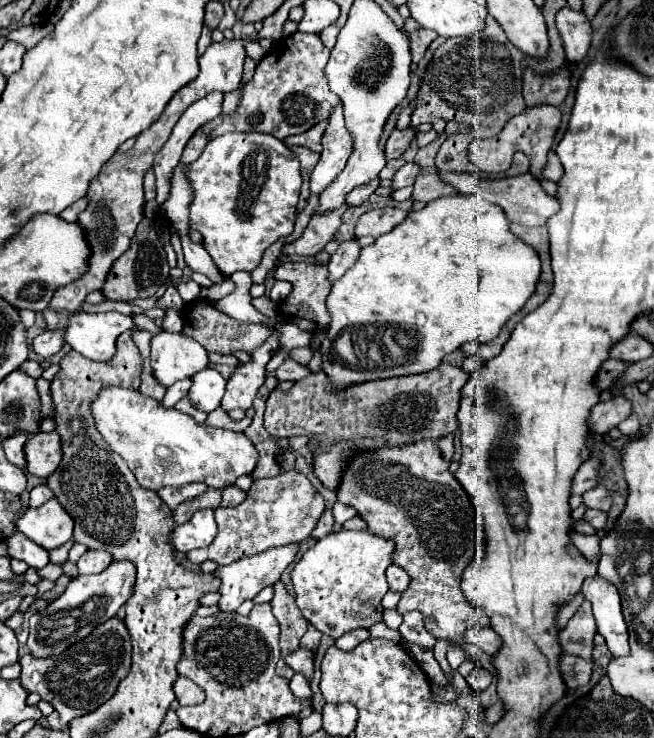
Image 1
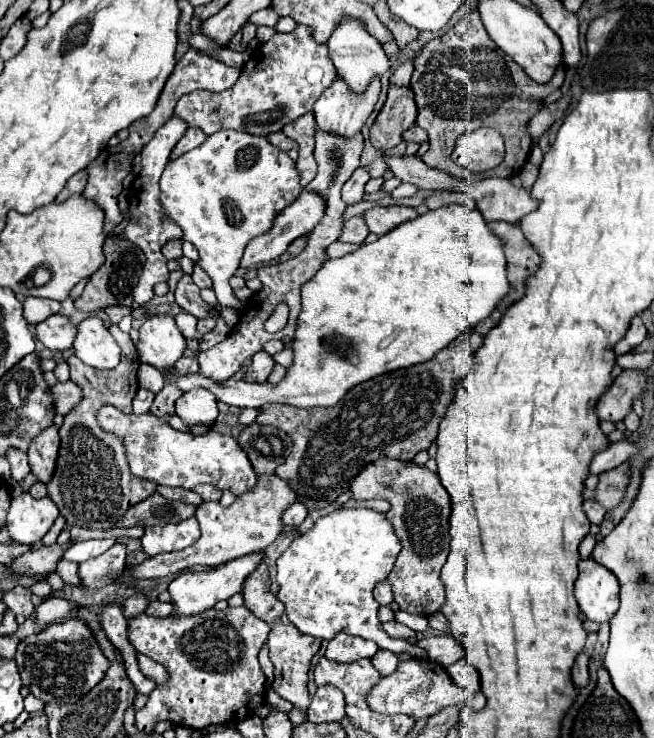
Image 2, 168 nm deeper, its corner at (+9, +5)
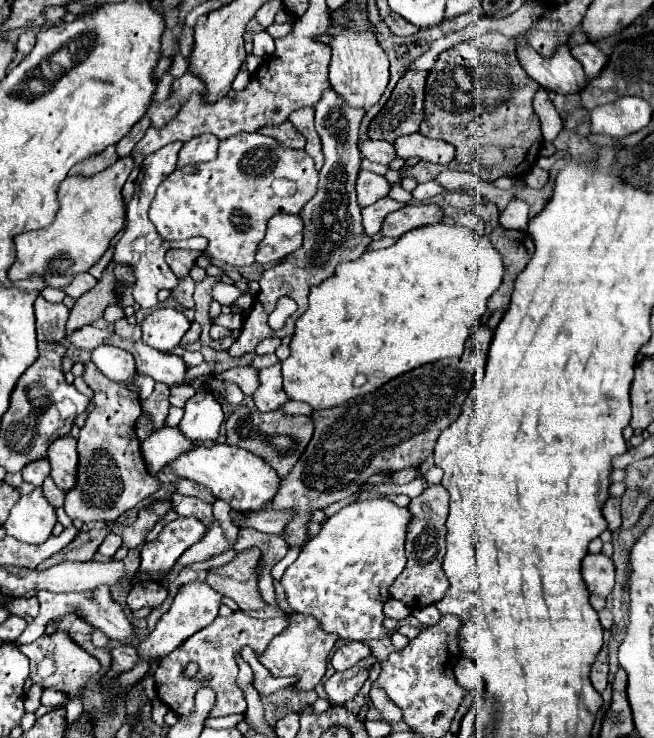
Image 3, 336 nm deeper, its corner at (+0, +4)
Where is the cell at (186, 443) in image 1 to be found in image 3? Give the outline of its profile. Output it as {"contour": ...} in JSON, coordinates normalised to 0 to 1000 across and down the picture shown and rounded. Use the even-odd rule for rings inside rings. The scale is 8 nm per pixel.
{"contour":[[[326,602],[326,604],[304,604],[286,615],[277,615],[271,623],[261,626],[274,648],[295,650],[307,659],[317,659],[329,675],[344,678],[359,694],[387,694],[399,691],[408,680],[417,678],[430,659],[430,648],[424,640],[396,618],[350,602]]]}

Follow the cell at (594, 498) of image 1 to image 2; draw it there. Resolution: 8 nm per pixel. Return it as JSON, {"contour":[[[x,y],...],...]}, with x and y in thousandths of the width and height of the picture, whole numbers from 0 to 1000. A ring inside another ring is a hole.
{"contour":[[[960,630],[933,636],[917,644],[917,652],[908,663],[908,679],[914,679],[927,690],[936,690],[948,682],[957,657],[960,657]]]}

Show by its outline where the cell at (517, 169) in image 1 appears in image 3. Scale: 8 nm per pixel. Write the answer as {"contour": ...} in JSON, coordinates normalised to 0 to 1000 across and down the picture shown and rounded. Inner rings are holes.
{"contour":[[[748,43],[732,54],[708,57],[674,70],[653,103],[650,163],[641,179],[653,187],[674,187],[693,195],[699,201],[699,211],[683,224],[642,217],[624,228],[621,240],[648,248],[665,244],[682,229],[723,233],[723,222],[735,201],[760,195],[769,201],[769,220],[751,225],[745,236],[732,238],[745,247],[757,247],[763,238],[787,244],[803,241],[803,236],[809,236],[821,222],[824,203],[830,198],[824,160],[815,152],[815,130],[821,122],[824,114],[794,87],[784,57],[763,43]]]}

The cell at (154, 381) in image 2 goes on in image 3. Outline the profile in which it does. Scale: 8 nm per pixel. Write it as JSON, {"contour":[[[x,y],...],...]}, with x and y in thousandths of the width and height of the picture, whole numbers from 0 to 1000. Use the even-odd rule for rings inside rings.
{"contour":[[[240,520],[234,534],[219,542],[219,556],[237,569],[231,572],[234,575],[234,585],[246,583],[252,577],[252,566],[255,566],[255,558],[258,558],[258,526],[252,520]]]}

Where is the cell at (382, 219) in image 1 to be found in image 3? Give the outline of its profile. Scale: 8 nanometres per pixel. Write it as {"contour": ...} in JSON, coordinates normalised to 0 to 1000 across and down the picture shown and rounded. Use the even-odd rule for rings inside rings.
{"contour":[[[638,276],[638,279],[619,279],[613,287],[598,287],[586,298],[583,317],[595,322],[613,322],[619,314],[668,304],[677,295],[677,285],[668,276]]]}

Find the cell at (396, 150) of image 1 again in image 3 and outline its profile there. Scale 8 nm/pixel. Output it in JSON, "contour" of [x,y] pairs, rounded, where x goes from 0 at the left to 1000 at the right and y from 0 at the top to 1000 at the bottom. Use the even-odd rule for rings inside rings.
{"contour":[[[622,95],[601,119],[592,141],[567,163],[561,184],[567,190],[601,192],[607,184],[631,182],[647,163],[647,127],[653,98]]]}

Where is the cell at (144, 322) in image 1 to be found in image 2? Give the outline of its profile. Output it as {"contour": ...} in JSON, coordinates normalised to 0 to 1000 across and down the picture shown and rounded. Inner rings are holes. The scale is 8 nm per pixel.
{"contour":[[[171,413],[171,416],[162,416],[162,424],[168,430],[171,438],[183,438],[187,430],[199,427],[202,424],[202,416],[190,416],[190,413]]]}

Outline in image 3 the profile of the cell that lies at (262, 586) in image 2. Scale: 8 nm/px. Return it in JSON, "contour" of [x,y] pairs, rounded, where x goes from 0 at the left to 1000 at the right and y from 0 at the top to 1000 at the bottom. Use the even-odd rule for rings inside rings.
{"contour":[[[378,743],[365,748],[353,762],[332,770],[320,770],[313,786],[329,802],[356,810],[369,827],[396,827],[408,821],[399,813],[393,783],[387,778],[396,756],[399,756],[396,743]]]}

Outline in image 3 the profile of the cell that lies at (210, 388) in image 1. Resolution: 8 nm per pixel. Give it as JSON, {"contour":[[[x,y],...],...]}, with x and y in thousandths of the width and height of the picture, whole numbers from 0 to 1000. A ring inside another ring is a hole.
{"contour":[[[301,531],[280,556],[283,564],[274,572],[274,583],[292,599],[326,599],[335,591],[341,556],[323,531]]]}

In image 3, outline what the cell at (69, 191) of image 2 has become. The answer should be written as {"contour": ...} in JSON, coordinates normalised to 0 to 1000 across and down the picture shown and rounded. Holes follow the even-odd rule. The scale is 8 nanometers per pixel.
{"contour":[[[170,195],[170,198],[164,198],[161,203],[154,203],[151,209],[136,211],[136,214],[130,214],[127,220],[115,222],[115,225],[109,228],[109,236],[142,238],[142,236],[157,233],[161,228],[167,228],[173,220],[179,220],[179,214],[182,214],[182,211],[179,211],[179,206],[176,206],[176,195]]]}

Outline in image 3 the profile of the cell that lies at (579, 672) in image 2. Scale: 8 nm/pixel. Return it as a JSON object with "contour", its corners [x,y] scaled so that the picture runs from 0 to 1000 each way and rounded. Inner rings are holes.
{"contour":[[[919,897],[907,900],[907,905],[904,905],[904,924],[907,924],[913,938],[925,935],[925,930],[928,930],[928,911],[931,911],[928,900],[919,900]]]}

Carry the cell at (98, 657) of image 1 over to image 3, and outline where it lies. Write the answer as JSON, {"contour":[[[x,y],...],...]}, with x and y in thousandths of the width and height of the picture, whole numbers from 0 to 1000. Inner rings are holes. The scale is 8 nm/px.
{"contour":[[[90,854],[81,862],[66,859],[60,867],[47,870],[47,873],[35,873],[29,875],[29,881],[44,892],[47,897],[47,913],[44,919],[60,927],[60,930],[81,930],[87,935],[93,935],[96,940],[112,940],[112,951],[106,951],[106,965],[102,965],[102,976],[109,976],[112,970],[121,970],[127,965],[127,954],[124,954],[124,940],[130,938],[130,930],[139,919],[151,916],[151,897],[136,889],[127,878],[121,878],[102,856]]]}

